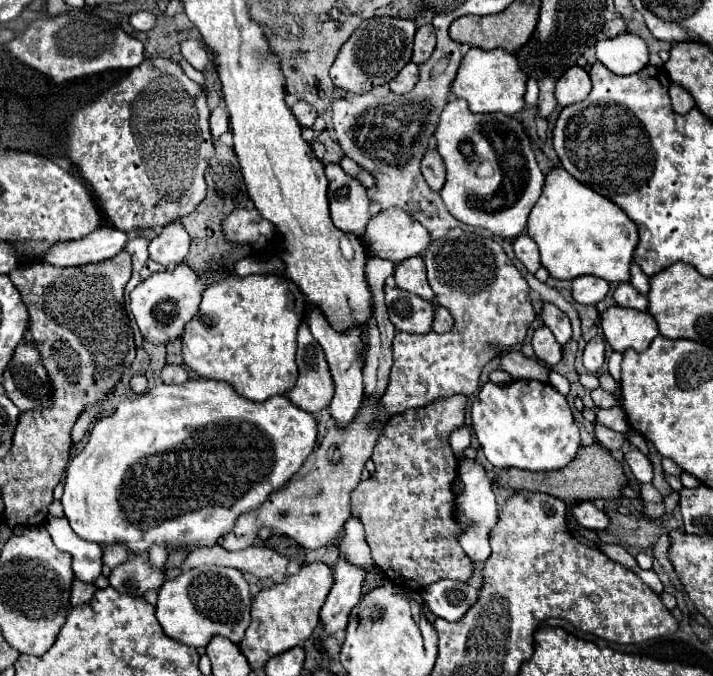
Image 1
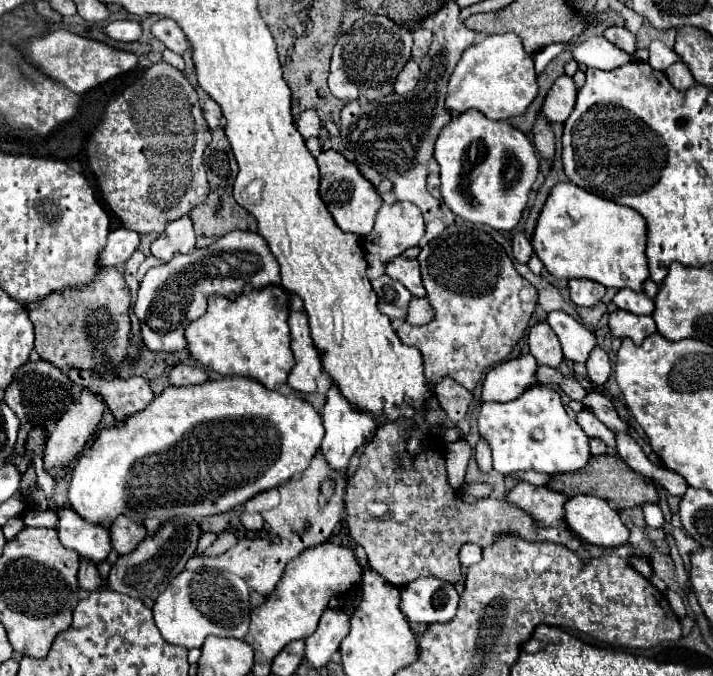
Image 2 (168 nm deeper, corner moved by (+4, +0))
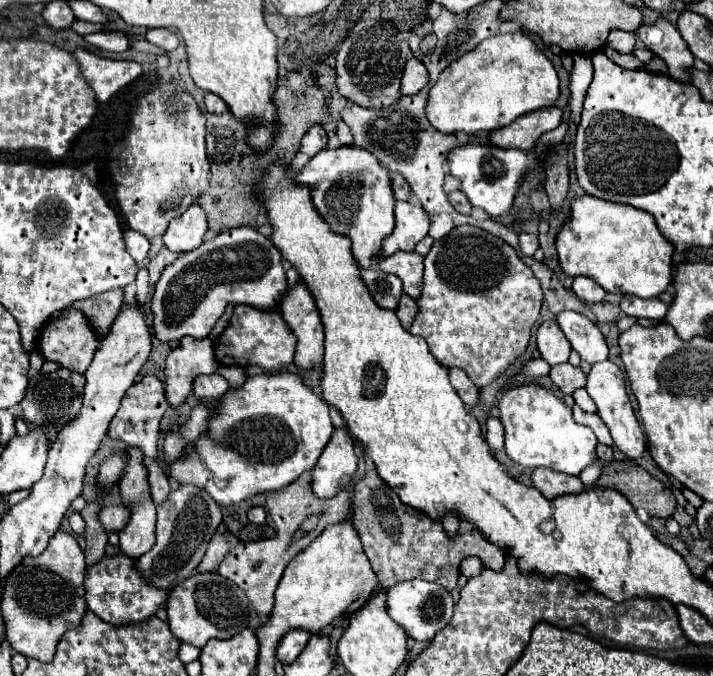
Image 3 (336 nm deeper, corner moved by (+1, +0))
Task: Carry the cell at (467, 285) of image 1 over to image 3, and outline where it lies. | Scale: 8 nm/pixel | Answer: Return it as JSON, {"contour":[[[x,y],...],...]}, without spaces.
{"contour":[[[456,226],[448,236],[434,242],[424,258],[424,288],[418,298],[418,314],[410,332],[426,340],[430,352],[442,366],[462,368],[478,388],[484,388],[500,378],[516,358],[526,352],[532,326],[540,316],[540,306],[540,282],[512,246],[476,226]]]}

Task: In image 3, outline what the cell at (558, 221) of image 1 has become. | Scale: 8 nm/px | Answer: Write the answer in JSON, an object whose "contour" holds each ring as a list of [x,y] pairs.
{"contour":[[[592,196],[576,198],[570,216],[556,238],[556,250],[566,274],[592,276],[606,292],[656,298],[672,282],[674,244],[660,234],[652,214],[626,204]]]}

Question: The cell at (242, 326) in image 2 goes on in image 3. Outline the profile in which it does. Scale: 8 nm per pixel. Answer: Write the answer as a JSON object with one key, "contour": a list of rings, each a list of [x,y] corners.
{"contour":[[[236,306],[228,328],[216,338],[216,358],[224,366],[262,366],[268,372],[286,368],[294,360],[296,336],[278,310],[262,312],[252,306]]]}

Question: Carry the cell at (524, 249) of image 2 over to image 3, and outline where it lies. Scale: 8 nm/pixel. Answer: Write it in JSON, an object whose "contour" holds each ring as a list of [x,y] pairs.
{"contour":[[[520,234],[520,250],[524,256],[532,256],[538,250],[538,236],[536,234]]]}

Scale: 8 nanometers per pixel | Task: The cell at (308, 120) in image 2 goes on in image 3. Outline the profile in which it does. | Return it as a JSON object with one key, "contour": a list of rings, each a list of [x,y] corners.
{"contour":[[[312,126],[312,128],[306,132],[306,136],[302,138],[302,148],[300,148],[300,152],[308,154],[308,156],[312,158],[312,156],[316,156],[322,148],[326,148],[326,142],[328,142],[328,136],[326,136],[324,128],[322,128],[322,126]]]}

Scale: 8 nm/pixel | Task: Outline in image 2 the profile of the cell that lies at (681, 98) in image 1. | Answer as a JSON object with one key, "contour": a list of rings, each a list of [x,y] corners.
{"contour":[[[675,62],[673,66],[669,66],[669,68],[665,70],[665,74],[667,74],[667,78],[669,78],[669,82],[673,84],[673,88],[675,88],[675,90],[685,92],[685,90],[689,90],[689,88],[695,84],[695,80],[693,80],[691,72],[689,72],[689,70],[685,70],[681,62]]]}

